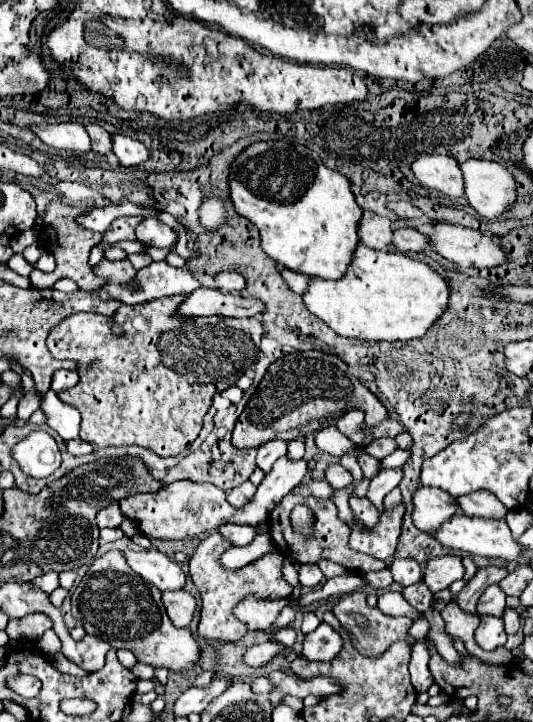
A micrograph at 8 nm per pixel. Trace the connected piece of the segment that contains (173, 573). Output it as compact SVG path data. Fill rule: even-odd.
M125 550L129 568L141 574L145 582L153 582L159 590L181 590L185 586L185 574L167 554L159 550Z

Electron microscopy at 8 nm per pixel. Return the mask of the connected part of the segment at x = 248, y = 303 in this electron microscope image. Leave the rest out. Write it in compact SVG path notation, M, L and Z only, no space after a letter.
M197 288L181 304L181 316L231 316L231 318L249 318L265 312L265 304L257 298L243 298L235 294L223 294L221 290Z

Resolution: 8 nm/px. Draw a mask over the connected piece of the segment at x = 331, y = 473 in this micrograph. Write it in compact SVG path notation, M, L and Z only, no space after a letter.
M333 464L325 470L325 480L333 486L333 488L343 488L347 484L353 482L353 476L341 466L341 464Z

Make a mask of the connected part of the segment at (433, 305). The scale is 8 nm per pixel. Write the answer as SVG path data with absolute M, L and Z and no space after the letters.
M357 246L353 262L341 280L309 278L303 294L305 308L331 330L357 340L411 340L421 338L445 312L449 288L425 262L401 252L379 252Z

